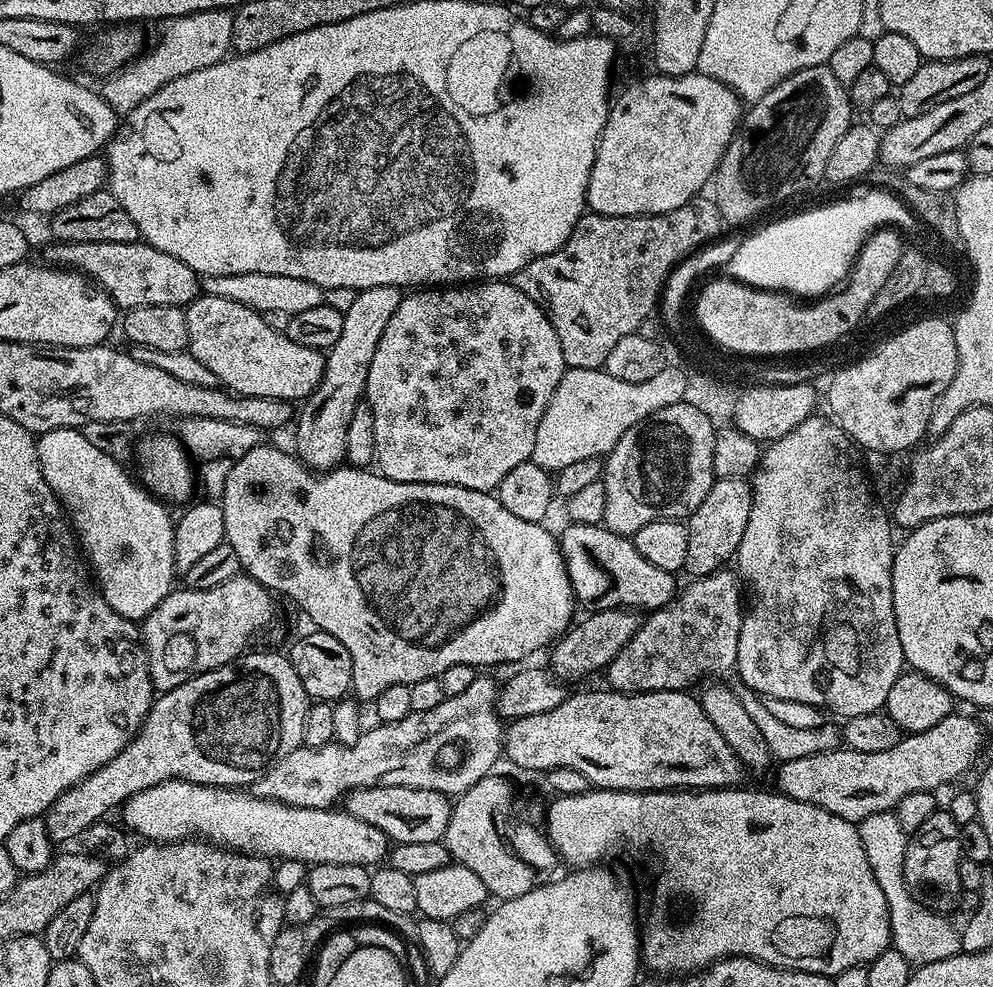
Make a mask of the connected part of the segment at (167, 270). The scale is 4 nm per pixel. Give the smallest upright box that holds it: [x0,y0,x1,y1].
[43,242,202,309]

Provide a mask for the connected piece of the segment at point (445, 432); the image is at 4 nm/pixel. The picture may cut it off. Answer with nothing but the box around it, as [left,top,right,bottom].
[364,278,565,492]

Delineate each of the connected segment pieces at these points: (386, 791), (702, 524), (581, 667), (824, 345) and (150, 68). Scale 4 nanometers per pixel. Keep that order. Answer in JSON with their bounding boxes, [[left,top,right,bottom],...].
[[343,786,453,844],[684,480,752,577],[550,608,642,682],[696,227,906,358],[98,8,234,114]]

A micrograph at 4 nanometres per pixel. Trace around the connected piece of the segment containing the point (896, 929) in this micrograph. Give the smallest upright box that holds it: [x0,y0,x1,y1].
[858,811,950,965]

